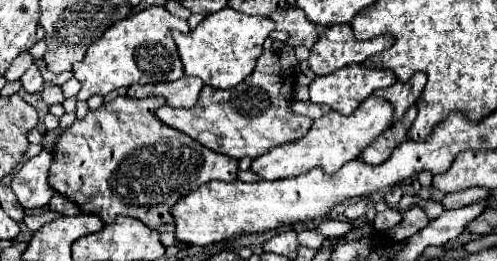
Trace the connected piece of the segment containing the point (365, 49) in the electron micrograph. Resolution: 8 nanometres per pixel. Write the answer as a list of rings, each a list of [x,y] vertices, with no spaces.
[[[330,26],[310,50],[308,64],[316,76],[326,76],[352,62],[364,62],[372,54],[390,48],[394,38],[390,34],[372,40],[356,40],[350,26]]]

